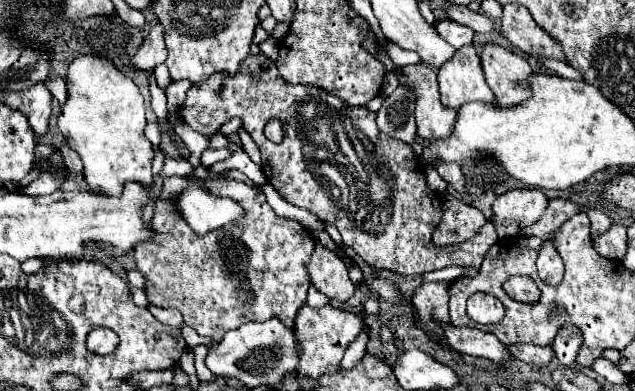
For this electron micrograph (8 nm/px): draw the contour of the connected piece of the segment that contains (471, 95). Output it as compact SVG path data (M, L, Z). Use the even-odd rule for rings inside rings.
M463 46L453 60L439 68L439 90L443 106L459 110L467 102L495 104L495 96L485 82L475 46Z

